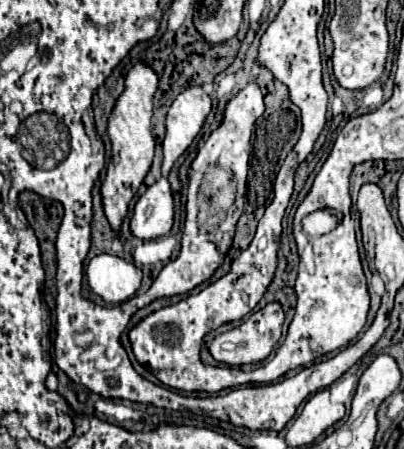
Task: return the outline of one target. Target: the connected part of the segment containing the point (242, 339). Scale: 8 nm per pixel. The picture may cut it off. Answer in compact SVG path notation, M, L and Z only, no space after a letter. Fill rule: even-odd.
M267 303L259 311L251 313L249 319L245 319L239 327L235 327L235 329L223 333L223 335L217 335L213 339L213 343L209 345L209 351L211 351L211 355L213 355L215 361L227 363L227 365L259 363L277 345L277 341L281 337L281 327L283 327L283 309L281 309L281 305L279 303Z

